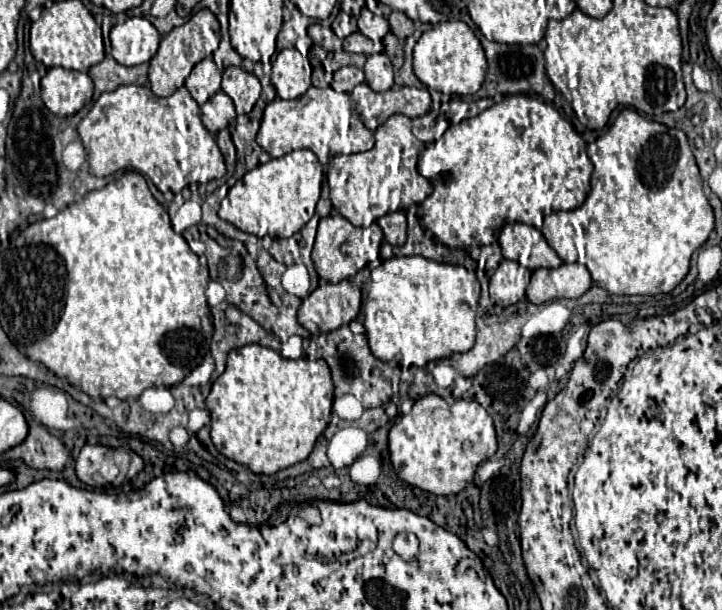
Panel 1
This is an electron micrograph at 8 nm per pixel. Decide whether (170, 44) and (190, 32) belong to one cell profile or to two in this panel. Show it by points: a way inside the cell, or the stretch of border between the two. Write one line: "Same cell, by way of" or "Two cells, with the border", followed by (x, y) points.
Same cell, by way of (177, 34)

